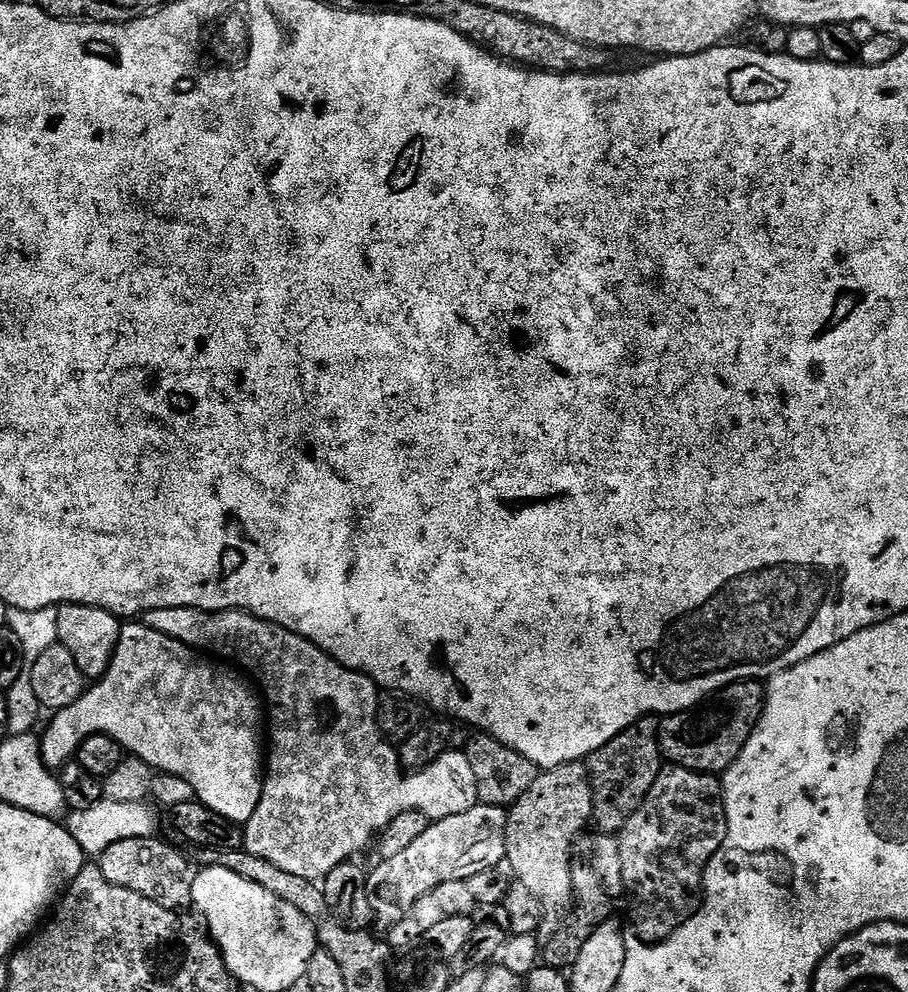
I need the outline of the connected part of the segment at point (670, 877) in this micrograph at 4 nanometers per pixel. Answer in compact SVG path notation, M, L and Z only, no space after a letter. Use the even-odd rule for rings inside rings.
M661 767L644 804L618 833L635 939L660 944L696 913L702 903L704 871L722 846L727 829L722 784L715 775Z

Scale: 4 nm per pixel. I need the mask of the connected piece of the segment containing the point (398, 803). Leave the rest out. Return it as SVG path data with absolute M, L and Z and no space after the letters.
M186 606L150 610L143 613L142 623L201 654L211 654L233 665L241 664L249 672L247 675L260 683L259 691L266 701L266 736L272 741L266 744L264 785L258 810L254 810L248 823L243 825L243 851L254 854L254 858L264 858L286 870L286 874L320 882L330 870L356 858L398 814L421 812L428 821L435 822L454 814L466 814L466 810L476 807L474 770L470 770L463 751L442 754L442 758L430 766L406 774L399 751L380 731L380 721L376 718L380 705L377 684L364 673L345 668L298 633L268 620L259 620L248 612L203 612Z

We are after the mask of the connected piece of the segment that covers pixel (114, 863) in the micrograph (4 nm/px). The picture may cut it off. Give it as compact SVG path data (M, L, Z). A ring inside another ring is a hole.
M128 838L126 842L114 842L114 846L106 846L106 850L98 858L98 867L106 882L114 882L114 886L134 890L134 894L142 894L142 898L150 898L150 902L158 902L158 906L166 910L180 912L192 903L194 878L198 868L174 845L160 839Z

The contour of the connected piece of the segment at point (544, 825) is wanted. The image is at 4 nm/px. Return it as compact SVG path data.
M583 763L563 764L560 768L541 771L540 777L526 790L522 799L510 808L510 864L516 871L515 879L526 886L541 902L547 901L548 892L567 893L571 889L571 862L574 857L576 839L592 820L592 778Z

